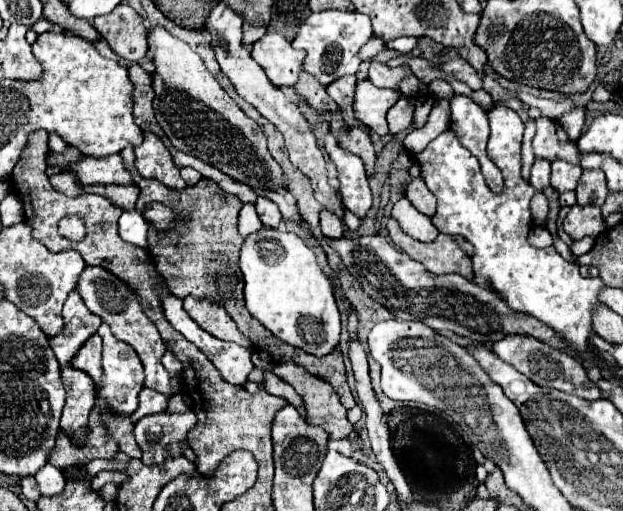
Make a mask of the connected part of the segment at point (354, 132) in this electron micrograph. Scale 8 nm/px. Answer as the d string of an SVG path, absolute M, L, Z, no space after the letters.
M350 127L350 135L340 135L340 145L358 155L366 167L366 175L372 177L374 175L374 167L376 167L376 151L374 151L374 145L370 141L370 135L362 129L356 129L356 127Z

